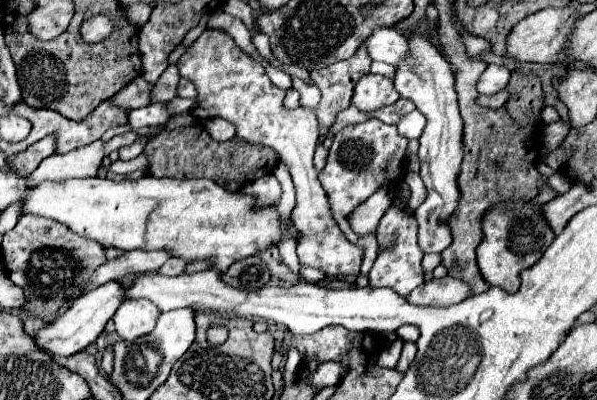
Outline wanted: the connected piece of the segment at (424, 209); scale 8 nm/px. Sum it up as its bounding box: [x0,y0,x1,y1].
[395,32,463,252]

